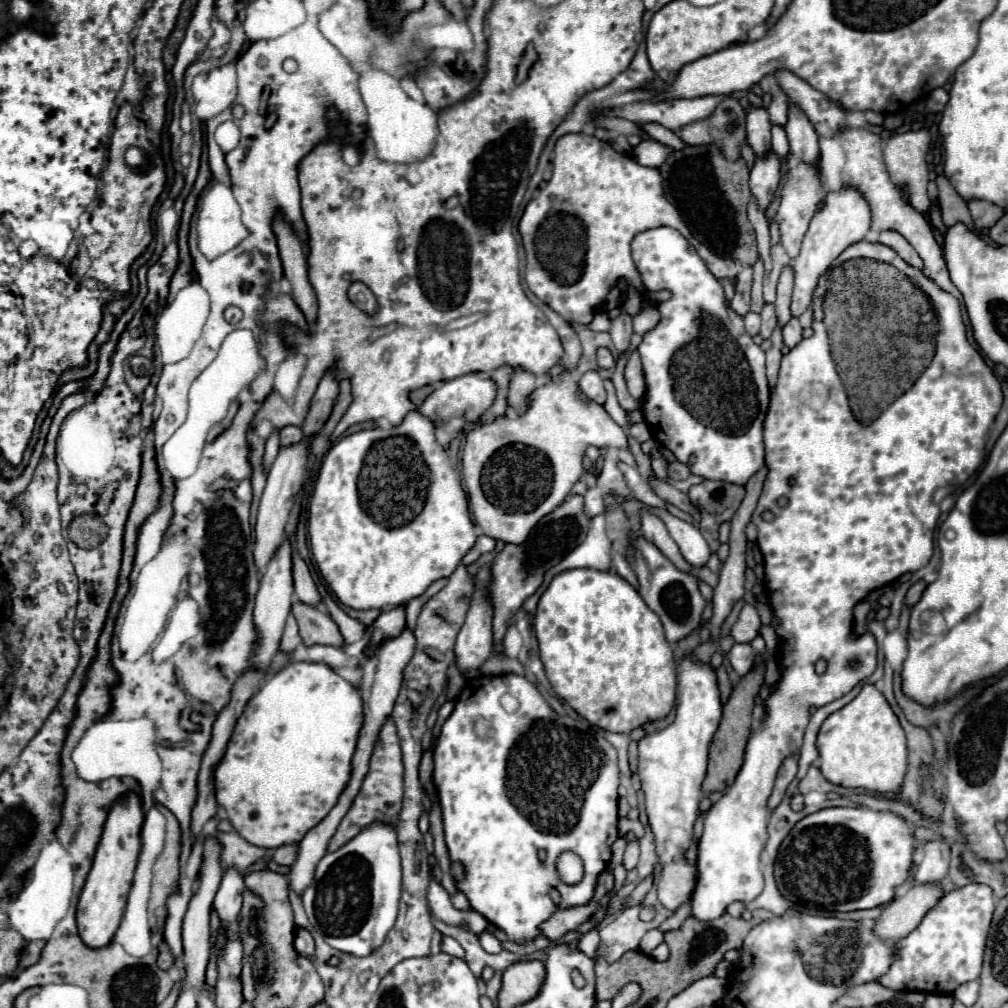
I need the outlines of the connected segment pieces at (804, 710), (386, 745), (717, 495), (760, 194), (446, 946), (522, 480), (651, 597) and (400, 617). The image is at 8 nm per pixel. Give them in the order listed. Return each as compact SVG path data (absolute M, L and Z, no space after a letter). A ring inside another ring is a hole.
M867 241L855 243L855 245L847 247L837 259L839 259L839 263L845 263L847 259L859 259L859 255L863 255L865 259L879 259L883 263L891 263L893 267L899 267L899 271L903 271L917 287L923 289L923 293L931 299L931 305L933 305L937 321L939 321L937 349L935 349L935 357L933 357L931 365L923 371L923 375L915 381L915 385L907 393L903 393L899 399L895 399L874 422L868 425L860 423L855 419L851 411L849 398L847 393L845 393L845 389L843 389L843 383L841 383L839 375L835 375L835 363L831 363L829 337L827 337L827 331L823 327L823 295L825 295L825 277L823 277L819 287L817 287L817 291L815 291L815 297L813 297L813 313L815 313L813 331L815 331L815 335L811 339L803 339L781 361L779 381L777 381L777 387L775 387L775 391L771 395L771 405L769 405L769 411L767 411L767 417L765 417L765 425L763 425L763 433L765 433L765 463L769 467L769 473L767 473L767 479L765 479L765 485L763 485L763 493L759 497L757 509L755 509L755 513L751 517L751 521L759 529L757 545L759 545L759 549L763 553L763 559L765 559L767 593L769 593L769 601L771 601L771 607L773 607L777 623L779 623L777 635L781 639L781 647L779 647L777 659L779 659L779 669L781 669L781 681L777 683L775 691L769 695L769 699L765 703L767 711L765 711L765 717L761 721L761 727L751 731L751 737L749 737L749 743L747 743L747 749L745 749L745 763L743 763L735 783L727 789L727 793L717 803L713 803L713 807L705 815L703 835L699 839L699 853L697 853L697 887L695 887L693 897L691 897L691 911L693 911L693 917L699 919L699 921L719 919L719 915L723 915L725 909L733 901L749 903L749 901L753 901L763 891L763 873L761 873L761 867L759 867L759 855L761 855L761 851L765 847L765 841L767 841L767 819L769 819L767 799L769 799L769 795L773 791L775 775L777 775L783 759L787 755L791 755L793 751L801 749L803 731L805 731L805 727L809 723L809 707L821 707L821 705L827 705L827 703L847 695L859 681L867 679L875 671L875 667L877 667L877 643L875 643L875 637L871 633L863 633L857 641L849 639L851 625L853 625L853 607L859 601L863 601L867 597L867 593L871 593L873 589L879 589L879 587L899 579L901 575L917 571L917 569L921 569L921 567L925 567L929 563L929 559L933 555L933 533L935 533L937 519L939 519L939 513L941 513L939 511L939 501L947 493L951 493L957 485L965 483L977 471L977 467L981 465L981 461L983 461L983 447L985 447L985 435L987 435L987 431L989 431L989 427L991 427L991 423L993 423L993 419L999 413L1001 403L1003 403L1003 393L1001 393L999 381L995 379L993 371L987 367L987 363L983 361L979 351L975 347L971 347L971 343L965 337L965 325L963 325L963 319L961 319L961 305L959 305L959 301L953 295L949 295L947 291L935 287L935 283L931 283L931 279L927 279L919 269L907 265L903 259L899 259L899 255L895 255L895 251L891 251L891 247L885 247L881 243L875 243L875 245L867 243ZM819 659L827 659L829 661L829 667L827 667L827 671L823 675L815 673L815 663ZM851 661L857 661L859 667L851 667L849 665Z
M389 717L385 721L385 725L381 727L379 739L375 743L375 751L371 757L371 765L369 765L369 773L363 779L363 785L351 805L351 809L347 811L347 815L343 817L341 825L337 827L337 833L331 837L329 841L329 851L337 851L339 847L343 847L345 843L349 843L355 835L359 835L365 827L369 827L375 821L393 825L397 823L399 811L401 811L401 799L403 799L403 761L401 761L401 747L399 747L399 737L395 731L395 723Z
M703 481L701 485L689 489L693 505L697 505L701 511L699 531L709 541L713 553L719 549L719 525L735 515L743 501L743 495L745 487L725 481Z
M769 153L763 159L755 159L755 167L751 169L751 197L755 199L755 203L759 203L759 209L765 211L767 205L773 201L773 197L777 195L777 187L781 181L781 173L779 173L779 159L775 157L775 153Z
M443 937L443 943L441 943L441 951L445 951L447 955L453 955L453 957L459 957L459 959L465 959L465 951L463 947L453 939L453 937Z
M565 371L559 379L551 379L547 385L535 389L529 395L529 409L517 419L499 417L493 423L479 425L467 433L463 453L463 481L469 495L469 509L481 527L481 531L493 539L505 543L523 543L537 521L559 507L569 495L575 481L583 473L581 459L589 445L607 449L629 449L627 433L607 415L607 411L587 401L577 387L575 377Z
M643 537L635 539L633 547L637 551L635 573L639 577L639 595L643 597L647 607L651 607L651 611L655 611L659 615L659 619L665 627L667 641L677 643L677 641L685 639L687 635L695 633L701 627L703 611L705 611L705 605L707 605L703 595L699 593L697 577L679 571L653 543L649 543Z
M395 607L391 611L383 611L379 615L379 619L373 623L371 641L367 645L367 651L373 651L383 639L399 635L403 631L403 625L405 625L405 609L403 607Z

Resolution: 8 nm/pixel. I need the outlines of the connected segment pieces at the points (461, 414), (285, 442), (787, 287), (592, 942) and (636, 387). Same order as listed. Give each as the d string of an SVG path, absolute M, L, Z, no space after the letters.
M469 373L469 375L461 375L457 379L445 381L439 389L435 389L425 399L425 403L419 407L419 413L433 421L435 435L437 441L439 441L439 445L443 445L445 449L449 449L451 441L461 431L465 431L469 425L473 425L473 423L477 423L481 419L481 415L495 401L495 395L497 395L497 385L495 385L495 381L491 377L479 375L479 373Z
M283 427L279 433L279 439L281 439L281 447L297 445L303 439L303 431L301 427Z
M787 267L781 273L779 285L777 285L777 329L781 331L787 325L787 319L791 319L791 311L789 311L789 303L791 303L791 291L793 291L793 269Z
M591 929L587 935L583 935L583 939L579 941L579 949L587 955L587 957L595 957L595 951L597 951L597 945L599 945L599 935L597 935L597 929Z
M637 349L631 351L631 355L629 355L627 367L625 367L625 379L627 379L629 393L635 399L643 397L643 393L645 393L645 377L643 377L643 365L641 365L641 359L639 359Z

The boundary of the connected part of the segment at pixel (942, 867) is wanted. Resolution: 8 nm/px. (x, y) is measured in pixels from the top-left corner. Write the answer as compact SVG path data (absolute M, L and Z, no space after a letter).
M931 841L923 847L923 861L917 867L915 883L937 883L947 877L949 871L949 847L941 841Z

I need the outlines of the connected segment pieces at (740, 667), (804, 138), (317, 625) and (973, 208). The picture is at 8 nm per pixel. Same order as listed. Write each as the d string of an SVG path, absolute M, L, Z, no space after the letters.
M735 643L733 649L729 651L729 663L733 665L733 669L741 677L749 673L749 669L753 667L753 661L755 661L755 653L753 653L753 647L749 643L745 643L745 645Z
M789 113L789 123L785 125L787 139L791 145L791 155L795 155L799 161L807 165L817 165L819 161L819 135L811 121L801 115Z
M301 601L293 603L293 615L299 623L299 633L305 645L333 645L343 647L343 635L339 635L339 627L329 617L323 607L313 607Z
M969 201L969 211L971 211L975 227L979 227L979 229L993 227L1005 213L1003 209L999 209L993 203L987 203L987 201Z

